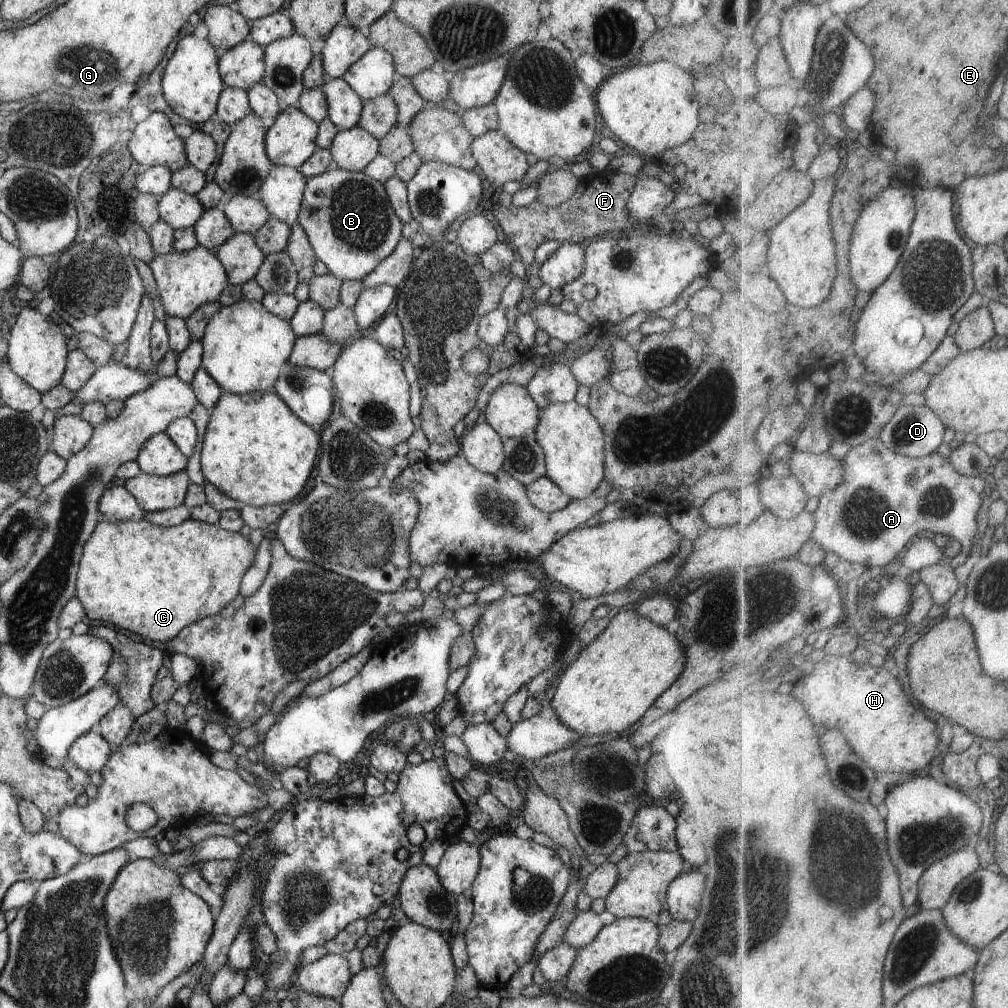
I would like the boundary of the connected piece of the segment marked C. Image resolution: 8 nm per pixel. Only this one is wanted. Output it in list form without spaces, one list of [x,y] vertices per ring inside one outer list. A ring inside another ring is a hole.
[[[192,518],[173,527],[152,524],[146,519],[106,522],[99,520],[84,544],[76,579],[75,597],[86,611],[90,624],[112,622],[116,628],[140,634],[146,640],[168,641],[186,626],[206,617],[218,615],[239,594],[242,577],[254,562],[257,547],[241,533],[234,534],[218,524],[198,522]]]

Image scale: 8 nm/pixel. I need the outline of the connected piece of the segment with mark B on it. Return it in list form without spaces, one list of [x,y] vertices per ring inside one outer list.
[[[333,166],[326,172],[307,179],[297,222],[309,238],[317,260],[324,262],[329,272],[341,281],[361,280],[370,274],[396,248],[404,224],[396,216],[381,182],[362,171],[347,171]]]

